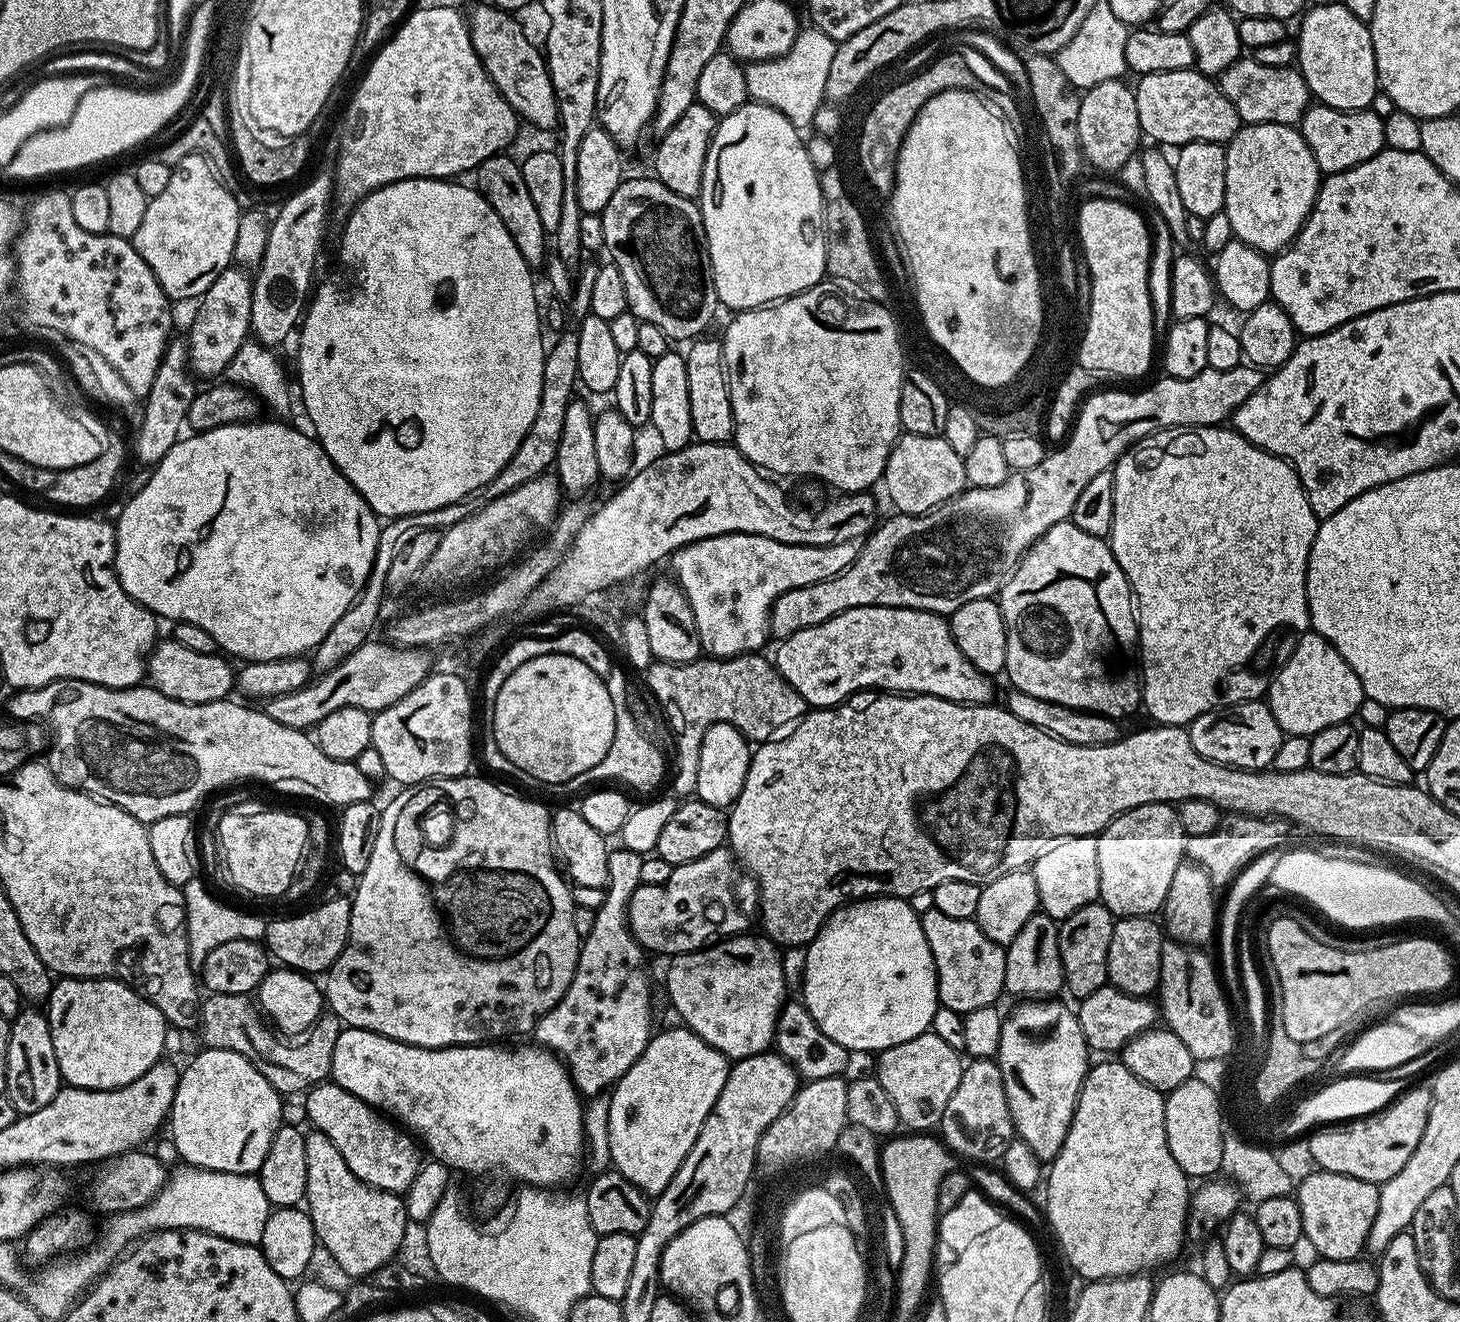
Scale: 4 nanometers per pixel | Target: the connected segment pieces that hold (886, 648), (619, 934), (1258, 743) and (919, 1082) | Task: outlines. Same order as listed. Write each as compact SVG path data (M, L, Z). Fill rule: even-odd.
M886 606L851 608L818 626L810 626L806 630L798 630L798 634L790 634L785 640L779 641L778 647L780 649L777 650L776 656L774 655L774 663L781 678L790 686L794 686L794 690L798 690L798 694L802 694L804 701L812 708L835 708L836 705L843 704L855 696L857 692L865 690L887 690L893 694L937 696L943 700L953 700L956 704L990 704L994 700L992 697L993 677L988 676L985 672L980 672L978 666L971 664L966 658L966 654L962 654L962 650L958 650L958 642L954 642L949 621L943 615L935 612L923 612L917 608L887 608Z
M616 846L609 851L608 861L610 874L608 887L603 893L604 901L596 908L596 917L590 934L583 937L574 978L566 994L562 994L562 998L536 1023L534 1029L535 1043L559 1056L568 1073L572 1075L577 1092L584 1098L607 1093L616 1081L622 1078L622 1074L626 1074L626 1070L630 1070L630 1066L638 1062L642 1050L646 1050L649 1040L654 1035L652 980L644 969L646 953L634 938L632 931L628 929L628 907L634 890L641 884L644 856Z
M1245 700L1242 704L1233 704L1225 707L1219 714L1202 714L1187 725L1187 730L1190 742L1194 742L1194 750L1198 750L1202 758L1215 764L1225 764L1228 768L1244 768L1247 772L1271 769L1274 754L1278 754L1278 746L1286 735L1278 726L1267 703L1260 700Z
M929 1030L918 1034L918 1038L910 1038L910 1042L890 1046L875 1060L874 1078L882 1090L886 1090L890 1102L894 1102L901 1125L908 1130L935 1129L946 1110L946 1102L950 1102L954 1090L958 1090L958 1082L964 1073L961 1053L950 1050L938 1034Z

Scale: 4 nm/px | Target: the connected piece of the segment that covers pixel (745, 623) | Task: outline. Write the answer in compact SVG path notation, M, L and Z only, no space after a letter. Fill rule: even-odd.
M731 532L711 536L679 548L670 557L670 565L676 573L674 579L686 594L690 610L694 610L694 622L698 626L698 638L703 655L717 660L729 660L732 656L756 654L770 640L770 613L776 599L795 588L810 586L826 578L845 572L854 563L861 545L854 540L838 542L834 546L798 546L783 544L765 536L745 532Z

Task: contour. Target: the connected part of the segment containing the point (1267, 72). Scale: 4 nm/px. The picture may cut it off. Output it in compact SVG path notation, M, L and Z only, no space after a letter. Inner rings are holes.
M1241 58L1234 62L1218 78L1222 94L1230 98L1234 110L1238 110L1244 124L1299 125L1304 112L1310 106L1310 93L1306 78L1299 67L1266 66L1255 58Z

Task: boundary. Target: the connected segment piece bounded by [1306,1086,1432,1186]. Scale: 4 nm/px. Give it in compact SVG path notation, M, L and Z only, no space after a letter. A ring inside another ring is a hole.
M1431 1087L1412 1088L1409 1092L1401 1091L1383 1111L1317 1127L1306 1140L1312 1163L1317 1169L1326 1172L1346 1174L1350 1178L1365 1180L1377 1186L1382 1185L1390 1178L1394 1178L1394 1174L1398 1174L1398 1170L1402 1170L1402 1166L1410 1162L1410 1154L1418 1150L1418 1142L1422 1142L1422 1134L1426 1134L1426 1122L1430 1118L1431 1105Z

